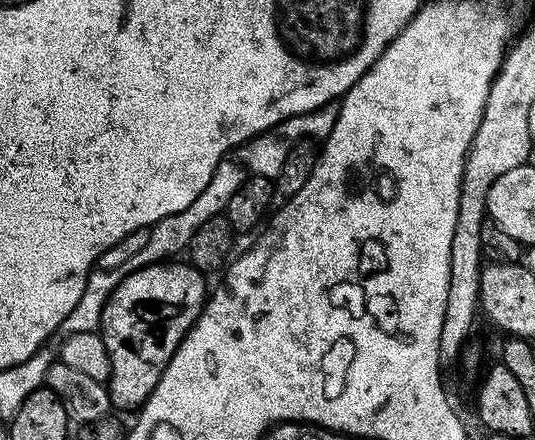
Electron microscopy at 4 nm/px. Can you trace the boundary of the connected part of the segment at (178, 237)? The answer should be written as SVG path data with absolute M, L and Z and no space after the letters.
M224 159L217 167L217 171L213 171L213 179L209 179L209 187L205 187L205 191L201 191L201 195L197 195L197 199L193 199L193 203L189 203L189 207L185 207L185 211L177 211L177 215L169 215L150 226L149 243L145 243L145 247L138 255L133 255L133 259L128 259L122 267L113 267L109 271L98 267L92 269L91 274L87 276L85 291L81 291L81 299L77 299L77 307L73 307L73 311L69 311L62 332L64 334L96 332L102 326L105 307L109 303L113 291L117 291L119 284L129 275L133 275L133 271L141 271L150 265L158 265L168 259L178 258L175 256L182 249L184 252L190 246L193 235L197 235L198 229L203 224L209 223L209 219L220 216L226 210L229 199L233 199L233 195L237 195L244 180L245 170L238 160Z

